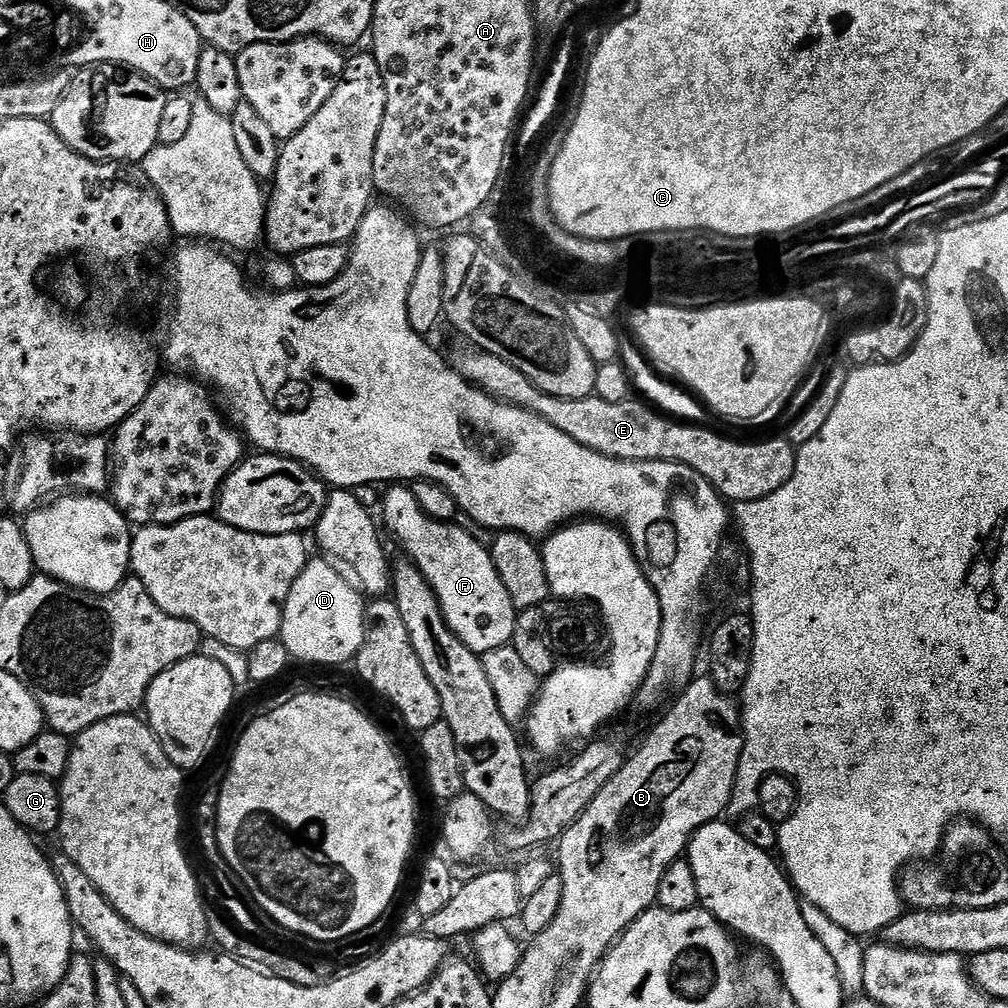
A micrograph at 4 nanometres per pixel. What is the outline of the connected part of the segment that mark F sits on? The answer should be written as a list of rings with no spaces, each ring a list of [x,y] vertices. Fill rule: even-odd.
[[[392,486],[388,493],[384,496],[384,520],[382,516],[382,524],[385,529],[389,528],[390,531],[396,535],[396,540],[400,543],[400,548],[405,552],[403,554],[409,561],[412,561],[413,564],[418,568],[418,570],[425,576],[426,582],[433,588],[433,592],[438,598],[440,603],[440,609],[442,614],[446,618],[446,622],[450,626],[452,631],[459,640],[461,640],[464,645],[471,650],[471,652],[477,654],[483,654],[489,652],[490,650],[498,650],[499,648],[507,648],[511,645],[512,635],[514,634],[514,626],[516,625],[516,617],[518,615],[518,610],[514,606],[514,602],[510,602],[510,594],[506,594],[506,586],[502,586],[502,578],[498,578],[498,570],[494,566],[492,561],[492,553],[487,547],[484,548],[467,532],[464,528],[459,528],[459,523],[449,522],[447,520],[435,520],[430,518],[423,510],[422,506],[418,506],[418,498],[414,498],[411,487],[408,486]]]

